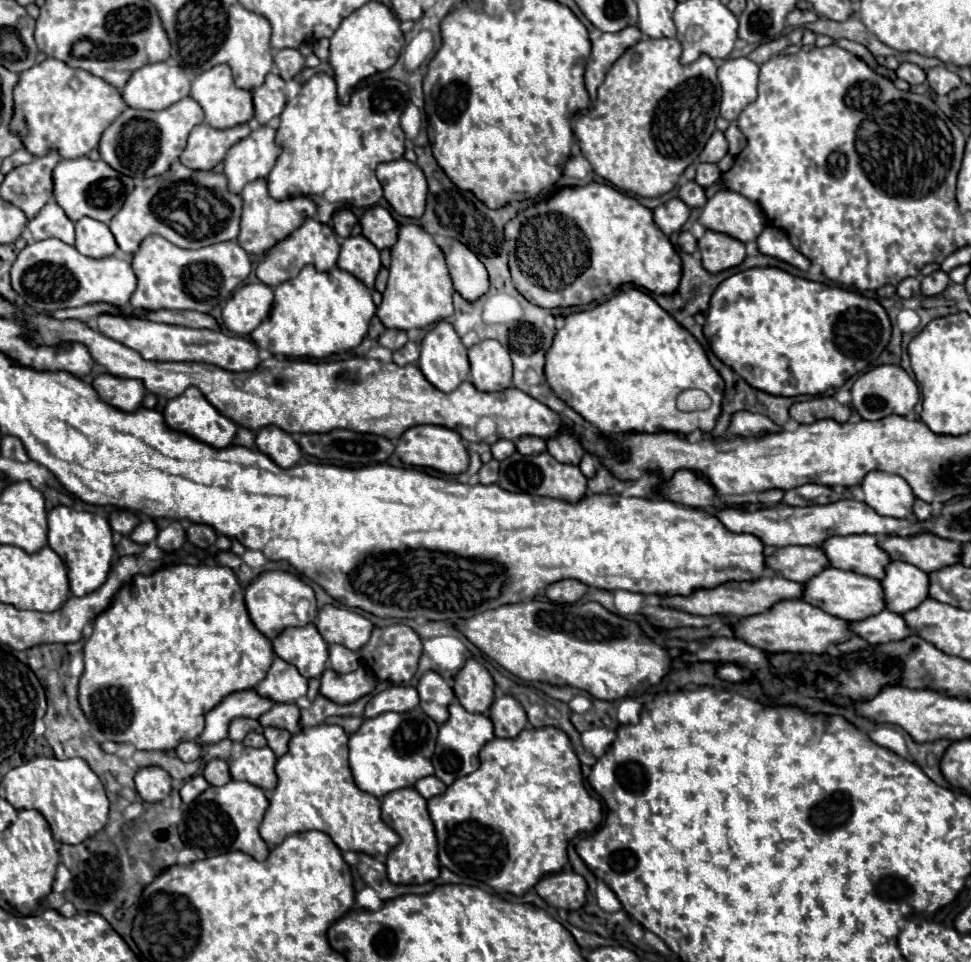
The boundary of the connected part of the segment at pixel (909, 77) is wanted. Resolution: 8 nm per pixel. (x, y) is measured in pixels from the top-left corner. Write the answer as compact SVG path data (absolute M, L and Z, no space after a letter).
M902 62L902 64L900 64L900 68L896 70L896 74L898 74L898 78L906 80L906 82L908 82L908 84L912 84L912 86L922 84L922 82L926 80L924 70L922 70L920 66L916 66L916 64L910 64L910 62Z

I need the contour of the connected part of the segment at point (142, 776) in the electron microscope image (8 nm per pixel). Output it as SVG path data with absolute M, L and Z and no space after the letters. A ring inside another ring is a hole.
M148 766L136 772L136 790L144 802L160 802L172 790L172 778L158 766Z

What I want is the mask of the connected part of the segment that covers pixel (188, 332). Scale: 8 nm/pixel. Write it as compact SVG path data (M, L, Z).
M98 314L96 316L96 328L104 336L136 350L146 360L160 360L160 362L206 362L220 366L230 372L246 372L254 370L260 362L258 346L250 340L226 332L214 332L214 330L194 330L174 324L158 324L146 318L136 316L116 316L116 314Z

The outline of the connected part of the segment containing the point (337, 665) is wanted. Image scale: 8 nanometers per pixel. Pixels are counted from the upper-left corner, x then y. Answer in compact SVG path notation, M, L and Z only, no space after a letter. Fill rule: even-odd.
M332 644L330 646L330 668L334 668L334 672L338 672L338 674L354 672L360 668L360 654L352 652L340 644Z

